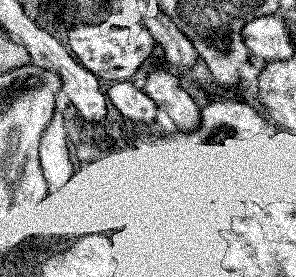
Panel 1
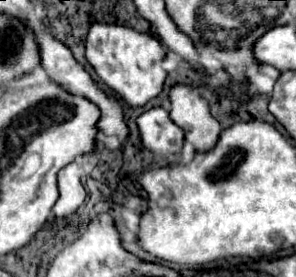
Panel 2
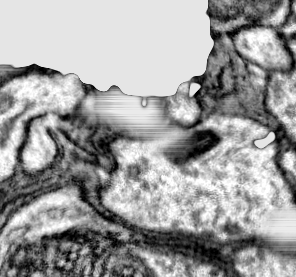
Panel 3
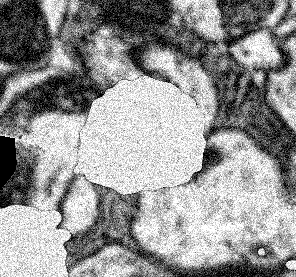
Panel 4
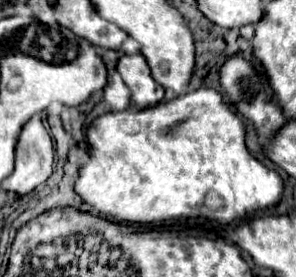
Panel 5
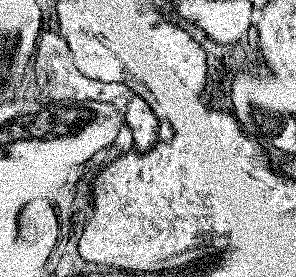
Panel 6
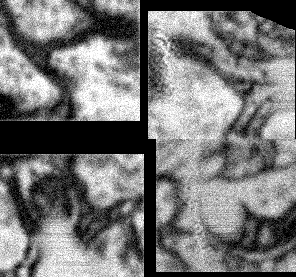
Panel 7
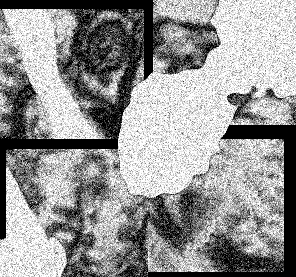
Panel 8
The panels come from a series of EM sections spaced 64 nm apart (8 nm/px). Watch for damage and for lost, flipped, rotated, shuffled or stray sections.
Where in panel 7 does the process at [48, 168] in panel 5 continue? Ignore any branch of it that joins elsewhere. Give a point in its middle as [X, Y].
[281, 136]

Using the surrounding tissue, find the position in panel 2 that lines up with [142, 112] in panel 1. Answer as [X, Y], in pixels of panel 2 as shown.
[168, 146]

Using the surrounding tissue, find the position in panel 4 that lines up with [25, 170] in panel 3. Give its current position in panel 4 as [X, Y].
[68, 220]

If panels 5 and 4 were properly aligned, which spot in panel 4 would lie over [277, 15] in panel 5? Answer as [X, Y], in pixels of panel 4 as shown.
[284, 54]

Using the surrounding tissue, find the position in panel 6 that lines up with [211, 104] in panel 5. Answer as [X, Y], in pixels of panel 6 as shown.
[233, 134]

